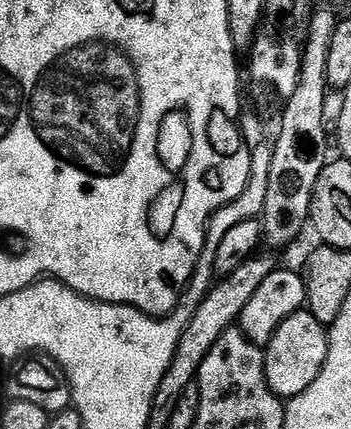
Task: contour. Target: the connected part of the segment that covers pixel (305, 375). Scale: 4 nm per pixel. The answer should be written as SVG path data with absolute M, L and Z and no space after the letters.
M303 308L288 316L288 320L276 328L272 340L264 348L266 383L270 385L272 393L278 398L289 400L312 388L312 380L316 380L324 368L329 347L327 327L322 326L320 320L316 320L316 316L312 316L309 310Z

